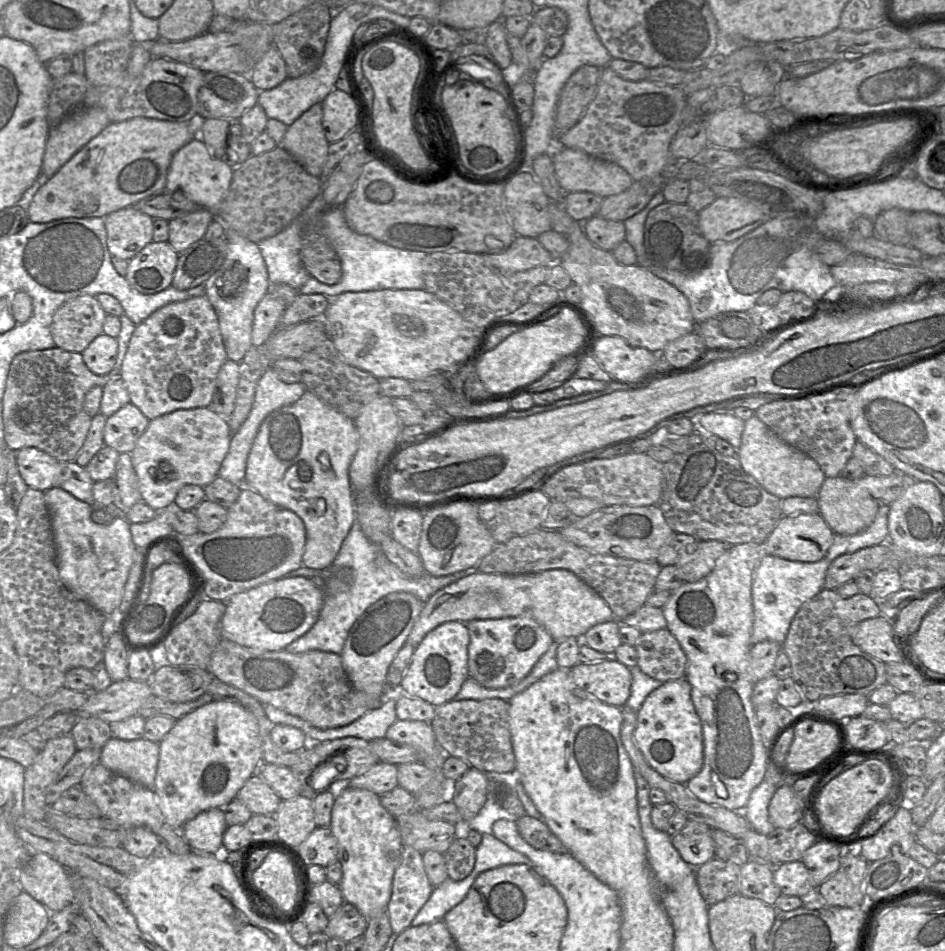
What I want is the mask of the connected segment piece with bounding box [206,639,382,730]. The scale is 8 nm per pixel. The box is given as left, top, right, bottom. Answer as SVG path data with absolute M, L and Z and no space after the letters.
M222 639L206 670L262 704L270 704L322 730L346 726L382 703L381 697L370 697L352 685L341 656L332 652L292 654L285 650L258 650Z

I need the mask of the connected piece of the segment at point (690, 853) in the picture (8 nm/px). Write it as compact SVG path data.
M689 820L684 827L671 836L673 846L682 859L697 868L715 857L715 844L711 827Z

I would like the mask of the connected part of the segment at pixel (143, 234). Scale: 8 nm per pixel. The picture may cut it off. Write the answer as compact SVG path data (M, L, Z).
M134 206L104 217L107 247L113 258L130 260L152 241L153 218Z

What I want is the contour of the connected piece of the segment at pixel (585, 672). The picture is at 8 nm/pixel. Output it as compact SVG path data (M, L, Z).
M614 657L578 663L570 669L576 685L594 694L600 701L623 707L631 693L631 669Z

